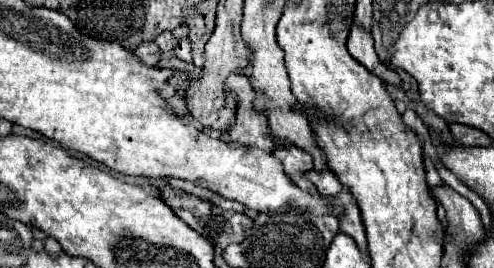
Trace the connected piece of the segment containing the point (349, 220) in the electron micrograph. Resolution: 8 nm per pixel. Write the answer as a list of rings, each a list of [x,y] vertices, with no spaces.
[[[341,191],[337,197],[345,205],[345,213],[341,215],[341,231],[347,233],[349,237],[353,237],[361,251],[367,251],[367,239],[365,239],[363,221],[361,221],[361,213],[357,209],[357,203],[355,203],[353,195],[349,191]]]

